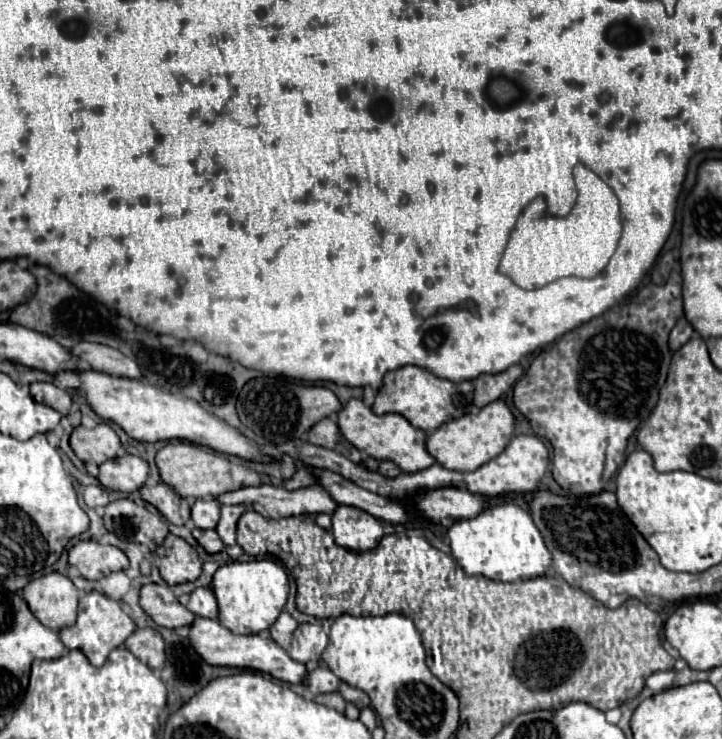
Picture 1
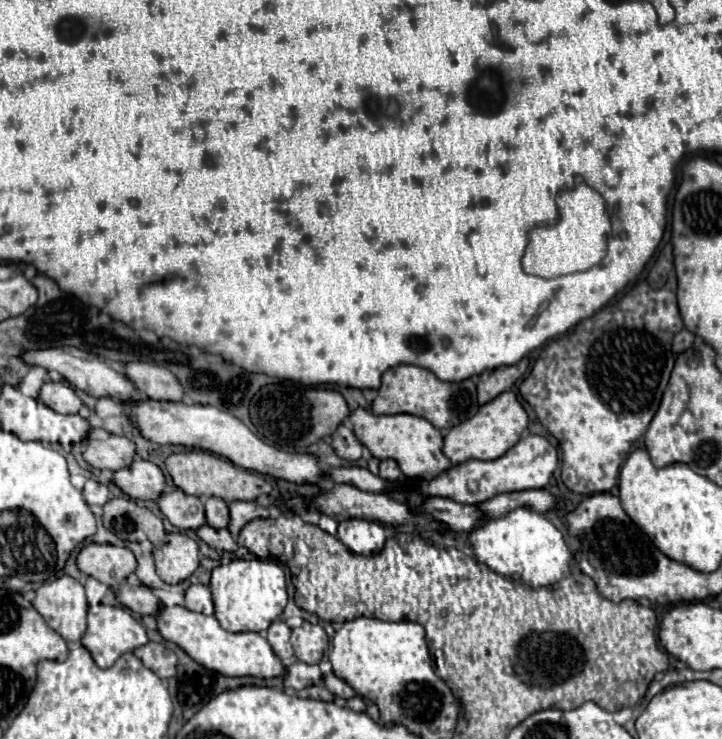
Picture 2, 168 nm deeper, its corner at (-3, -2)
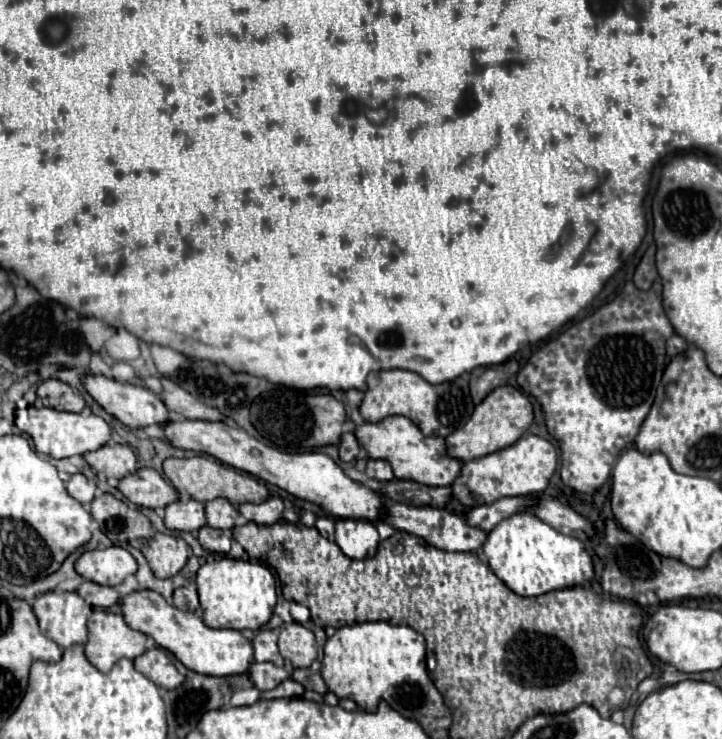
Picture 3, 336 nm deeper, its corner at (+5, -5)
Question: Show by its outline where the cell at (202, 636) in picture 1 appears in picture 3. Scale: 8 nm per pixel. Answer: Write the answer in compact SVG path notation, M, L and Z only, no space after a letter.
M138 590L124 596L122 614L130 628L150 636L160 648L172 652L186 668L208 676L236 676L248 674L252 666L252 644L238 630L214 630L208 628L194 612L184 612L170 606L158 592Z

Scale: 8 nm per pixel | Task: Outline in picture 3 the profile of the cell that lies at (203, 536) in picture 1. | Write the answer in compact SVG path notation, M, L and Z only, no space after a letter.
M202 526L198 530L198 542L202 544L202 548L206 548L208 552L214 554L228 554L230 552L230 538L224 536L222 530L210 528L210 526Z

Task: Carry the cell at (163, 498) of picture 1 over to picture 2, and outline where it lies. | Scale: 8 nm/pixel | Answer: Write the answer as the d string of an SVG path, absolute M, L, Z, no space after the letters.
M180 489L172 493L164 493L158 499L158 505L160 511L168 517L168 521L178 529L198 529L206 523L202 499L186 495Z

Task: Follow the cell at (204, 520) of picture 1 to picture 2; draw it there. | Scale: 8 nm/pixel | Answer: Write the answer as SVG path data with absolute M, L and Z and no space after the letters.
M210 497L206 499L206 521L208 525L212 525L214 529L224 529L230 523L230 513L228 513L228 505L224 499L220 497Z

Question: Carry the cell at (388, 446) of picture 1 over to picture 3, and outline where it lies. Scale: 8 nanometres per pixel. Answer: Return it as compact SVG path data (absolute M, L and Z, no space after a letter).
M388 416L380 422L364 422L354 430L358 444L368 452L368 458L388 460L394 476L398 480L416 480L426 486L450 486L454 478L460 474L460 460L454 460L446 454L444 438L440 436L424 436L412 420L406 416Z

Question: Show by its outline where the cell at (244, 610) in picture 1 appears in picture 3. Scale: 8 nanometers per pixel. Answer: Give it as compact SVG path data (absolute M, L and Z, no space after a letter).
M234 558L210 560L198 570L196 582L202 620L210 628L258 630L272 618L276 606L276 582L272 572L262 564L252 564Z

